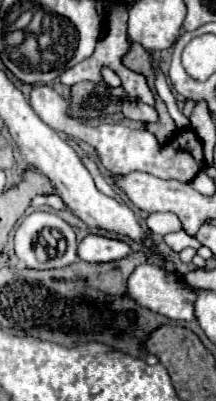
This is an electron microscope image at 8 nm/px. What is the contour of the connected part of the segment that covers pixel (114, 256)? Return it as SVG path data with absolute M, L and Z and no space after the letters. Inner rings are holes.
M88 234L78 244L78 258L84 262L92 262L92 264L122 260L128 254L130 254L130 246L126 242L110 240L110 238L98 236L98 234Z

